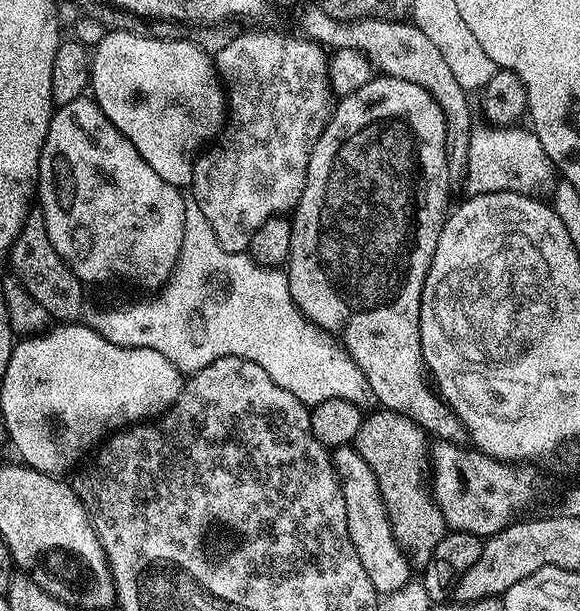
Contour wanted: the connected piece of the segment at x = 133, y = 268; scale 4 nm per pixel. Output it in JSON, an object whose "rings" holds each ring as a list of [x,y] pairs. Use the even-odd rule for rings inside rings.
{"rings":[[[82,95],[75,98],[71,103],[54,108],[53,117],[47,127],[47,139],[43,143],[43,151],[41,152],[41,158],[39,158],[35,201],[45,220],[47,235],[51,235],[51,247],[55,247],[55,251],[59,251],[59,255],[67,262],[73,274],[82,283],[109,281],[113,276],[117,276],[126,277],[127,280],[134,281],[135,284],[142,285],[145,289],[153,289],[149,291],[157,291],[169,280],[174,267],[177,266],[179,247],[183,243],[185,197],[182,190],[176,185],[167,183],[159,175],[155,175],[155,171],[151,171],[151,167],[141,158],[139,151],[135,151],[131,139],[127,139],[123,135],[123,131],[119,131],[119,127],[115,127],[111,123],[111,119],[107,119],[107,115],[103,115],[103,111],[97,106],[92,96]]]}

